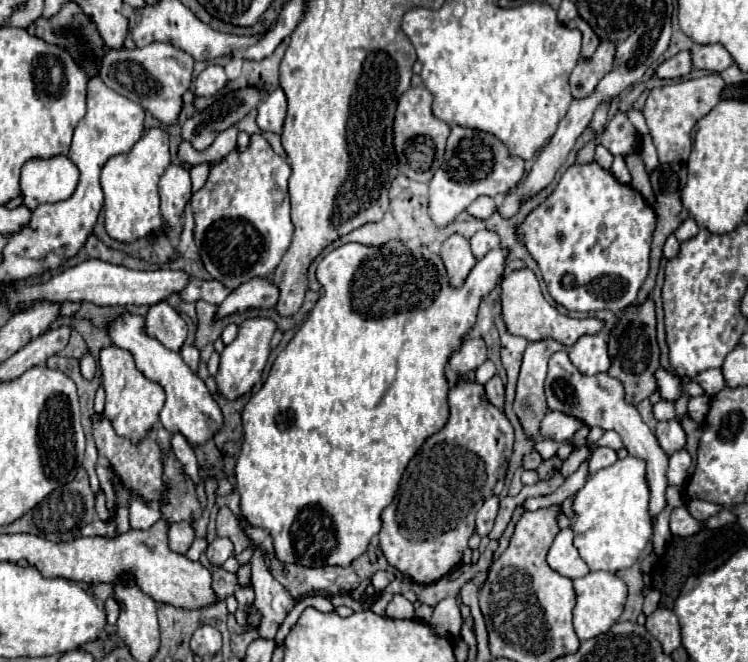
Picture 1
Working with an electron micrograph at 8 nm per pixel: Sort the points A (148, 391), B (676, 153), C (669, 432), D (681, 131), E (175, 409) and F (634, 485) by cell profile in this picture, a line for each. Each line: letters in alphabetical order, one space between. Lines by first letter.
A
B D
C
E
F

